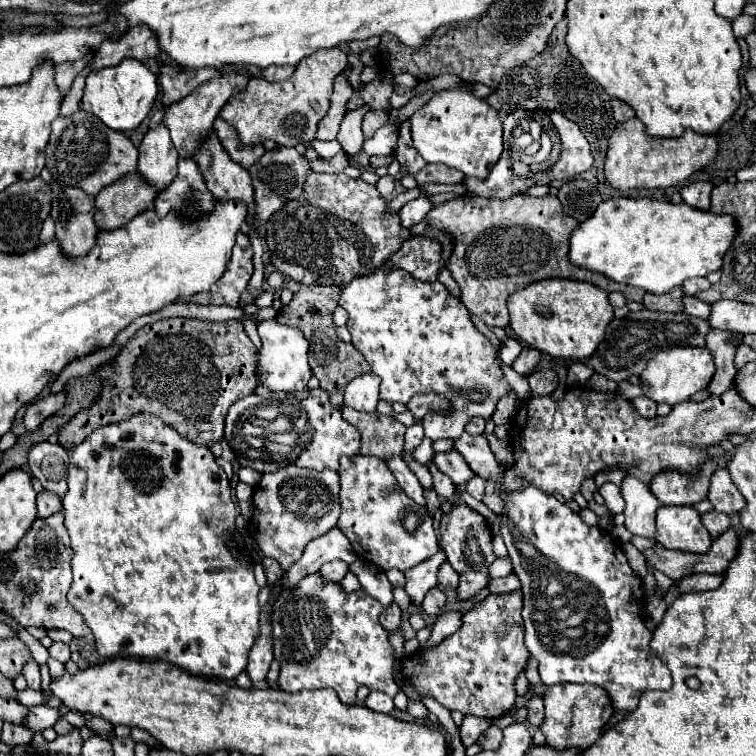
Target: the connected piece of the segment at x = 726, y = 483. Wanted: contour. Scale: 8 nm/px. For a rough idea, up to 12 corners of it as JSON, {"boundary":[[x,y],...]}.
{"boundary":[[727,469],[711,477],[707,499],[727,515],[745,507]]}

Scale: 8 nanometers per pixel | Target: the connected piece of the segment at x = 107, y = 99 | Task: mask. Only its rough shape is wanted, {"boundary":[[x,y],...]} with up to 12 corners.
{"boundary":[[137,59],[87,75],[81,107],[113,131],[149,115],[157,75]]}

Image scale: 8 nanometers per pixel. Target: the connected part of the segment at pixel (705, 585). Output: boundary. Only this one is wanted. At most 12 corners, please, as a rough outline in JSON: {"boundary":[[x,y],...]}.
{"boundary":[[695,573],[675,583],[679,593],[717,589],[721,575]]}

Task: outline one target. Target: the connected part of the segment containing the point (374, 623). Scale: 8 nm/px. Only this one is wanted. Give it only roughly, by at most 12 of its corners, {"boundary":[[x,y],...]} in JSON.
{"boundary":[[307,575],[275,601],[279,689],[391,697],[383,607]]}

